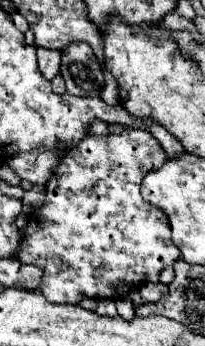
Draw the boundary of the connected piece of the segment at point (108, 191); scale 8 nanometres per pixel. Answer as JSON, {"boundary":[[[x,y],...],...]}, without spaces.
{"boundary":[[[125,128],[121,134],[85,136],[77,148],[71,148],[59,164],[57,174],[45,184],[45,202],[39,210],[27,214],[27,228],[19,244],[17,258],[43,270],[41,292],[53,304],[79,304],[83,298],[125,298],[145,282],[159,282],[165,266],[180,258],[173,244],[165,212],[147,204],[141,196],[141,180],[149,170],[161,168],[167,160],[161,144],[143,128]]]}

